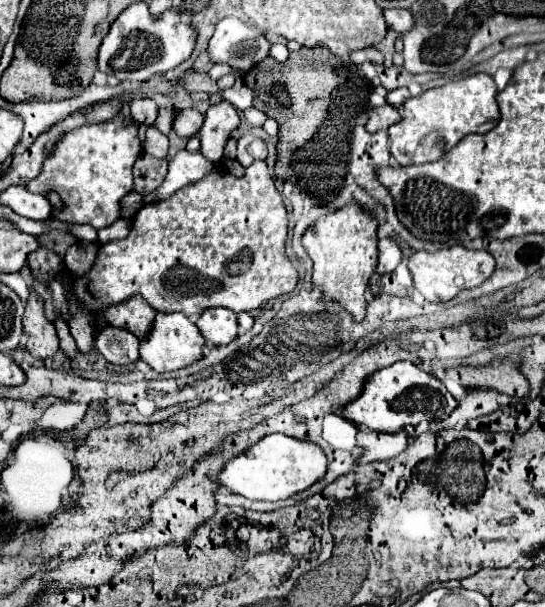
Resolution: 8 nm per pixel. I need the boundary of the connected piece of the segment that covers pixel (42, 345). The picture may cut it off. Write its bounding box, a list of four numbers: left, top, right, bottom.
[23,293,59,361]

